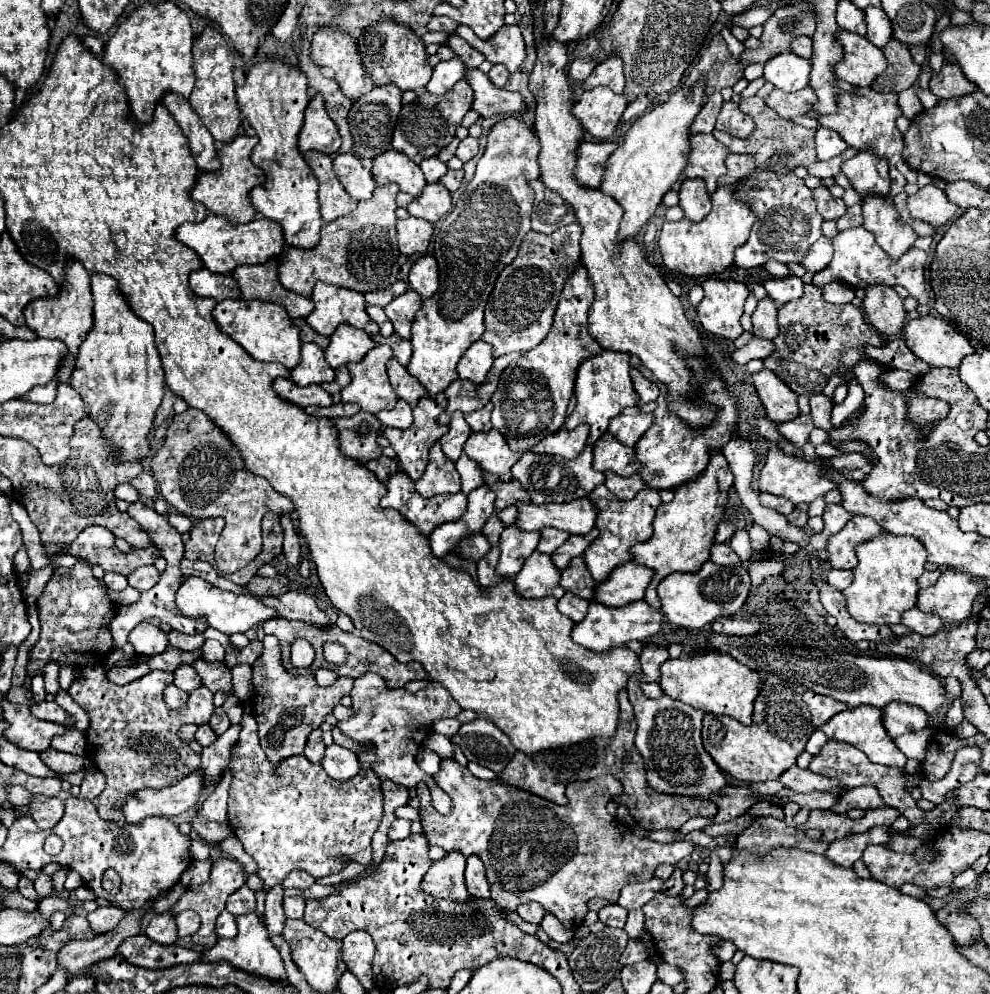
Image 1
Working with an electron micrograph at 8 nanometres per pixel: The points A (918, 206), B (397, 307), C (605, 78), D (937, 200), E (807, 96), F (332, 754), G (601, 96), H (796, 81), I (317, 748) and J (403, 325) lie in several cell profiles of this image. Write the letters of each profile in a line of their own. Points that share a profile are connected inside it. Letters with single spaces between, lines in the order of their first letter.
A D
B J
C
E
F
G
H
I

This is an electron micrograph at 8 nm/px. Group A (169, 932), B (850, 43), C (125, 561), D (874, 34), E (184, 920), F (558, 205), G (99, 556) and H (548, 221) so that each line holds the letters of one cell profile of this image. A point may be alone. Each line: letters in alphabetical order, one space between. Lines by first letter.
A
B
C G
D
E
F H

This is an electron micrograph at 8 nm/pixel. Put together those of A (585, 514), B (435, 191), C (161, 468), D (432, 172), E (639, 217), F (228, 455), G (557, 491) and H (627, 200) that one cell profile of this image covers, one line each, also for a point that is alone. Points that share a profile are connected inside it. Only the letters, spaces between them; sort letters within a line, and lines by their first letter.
A
B
C F
D
E H
G

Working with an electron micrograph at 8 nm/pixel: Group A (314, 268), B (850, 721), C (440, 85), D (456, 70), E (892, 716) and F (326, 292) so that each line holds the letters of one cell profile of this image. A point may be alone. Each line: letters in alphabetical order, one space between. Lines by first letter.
A
B
C D
E
F

